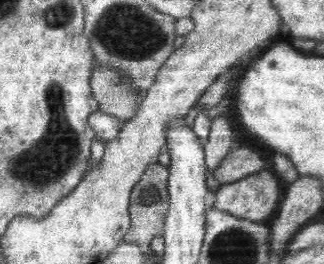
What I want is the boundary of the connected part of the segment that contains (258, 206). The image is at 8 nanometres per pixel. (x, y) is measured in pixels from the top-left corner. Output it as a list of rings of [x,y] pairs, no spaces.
[[[268,168],[254,175],[247,175],[232,183],[222,184],[216,192],[211,193],[209,202],[216,209],[227,211],[236,217],[248,219],[253,222],[261,222],[276,214],[278,203],[281,201],[284,191],[281,190],[274,171]]]

